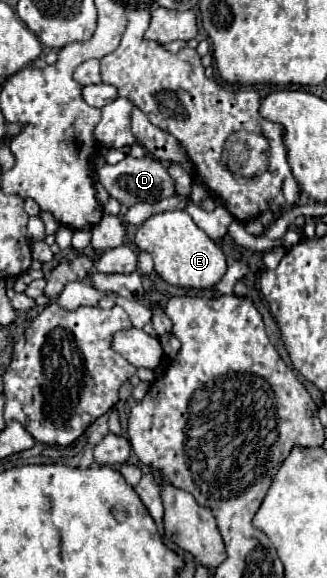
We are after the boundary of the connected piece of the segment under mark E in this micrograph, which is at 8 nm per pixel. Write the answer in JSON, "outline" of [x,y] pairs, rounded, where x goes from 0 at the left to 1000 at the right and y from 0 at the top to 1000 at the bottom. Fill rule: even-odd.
{"outline":[[[563,362],[465,372],[416,403],[416,424],[453,434],[471,452],[471,469],[514,490],[563,500],[648,500],[691,472],[691,441]]]}

